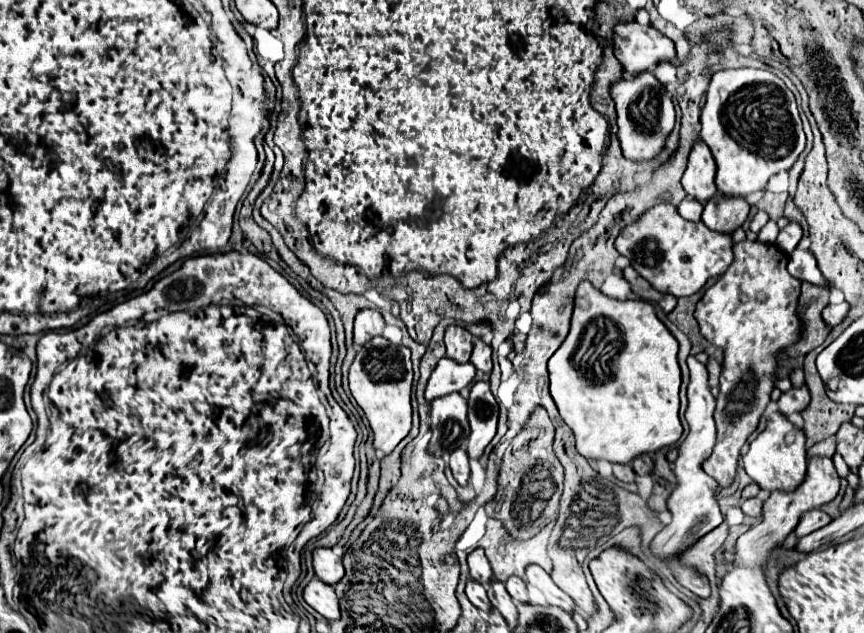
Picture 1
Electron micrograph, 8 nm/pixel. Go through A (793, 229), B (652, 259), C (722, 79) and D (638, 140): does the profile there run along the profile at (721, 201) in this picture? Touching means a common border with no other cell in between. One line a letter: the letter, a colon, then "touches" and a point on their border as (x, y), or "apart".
A: apart
B: touches (712, 229)
C: touches (730, 196)
D: apart

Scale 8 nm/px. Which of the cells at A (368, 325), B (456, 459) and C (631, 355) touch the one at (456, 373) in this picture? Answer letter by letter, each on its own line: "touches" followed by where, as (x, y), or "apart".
A: apart
B: apart
C: apart

